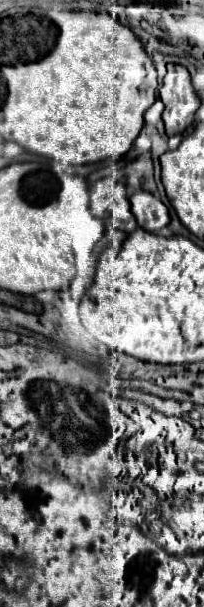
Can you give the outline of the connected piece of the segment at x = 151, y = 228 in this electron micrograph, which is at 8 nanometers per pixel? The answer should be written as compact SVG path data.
M139 190L129 198L129 202L131 202L131 212L133 212L139 228L143 228L147 232L157 232L169 224L167 206L153 194Z

